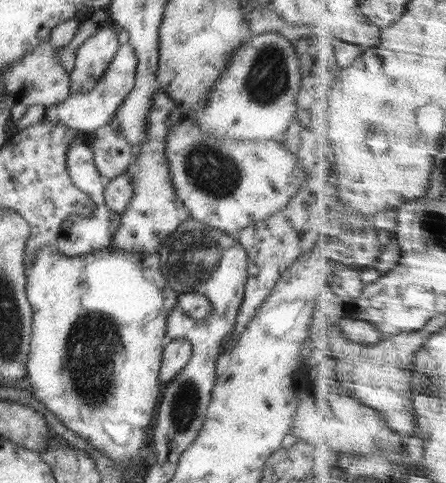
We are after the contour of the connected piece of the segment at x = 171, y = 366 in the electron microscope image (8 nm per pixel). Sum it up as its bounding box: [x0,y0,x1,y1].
[160,338,192,386]

